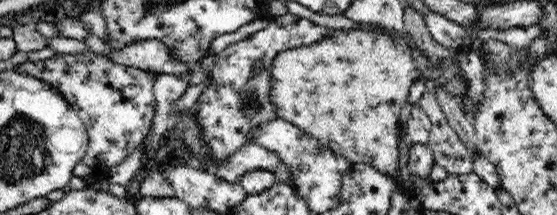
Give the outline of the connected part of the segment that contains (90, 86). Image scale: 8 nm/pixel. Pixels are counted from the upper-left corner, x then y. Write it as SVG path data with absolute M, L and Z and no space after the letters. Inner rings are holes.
M87 52L59 54L57 60L45 62L25 62L17 68L17 72L27 72L53 84L69 102L69 106L77 112L85 130L89 132L89 150L85 152L85 158L77 164L73 176L85 180L107 176L109 170L125 164L153 130L153 122L157 116L157 98L153 82L157 74L151 70L133 70L129 66L107 60L105 54Z

